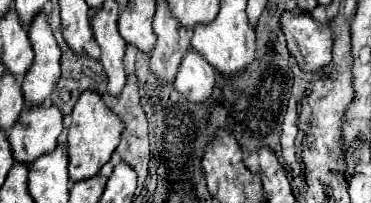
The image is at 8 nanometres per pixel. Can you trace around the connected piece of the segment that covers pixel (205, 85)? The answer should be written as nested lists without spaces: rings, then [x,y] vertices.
[[[190,48],[180,62],[174,88],[182,92],[190,102],[204,102],[210,98],[214,82],[216,70],[204,60],[204,56],[200,56],[200,52]]]

